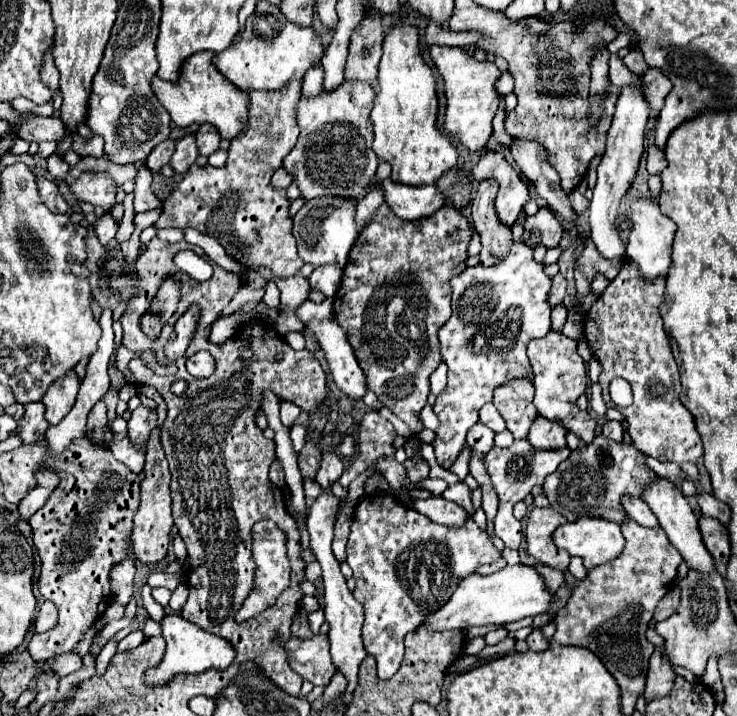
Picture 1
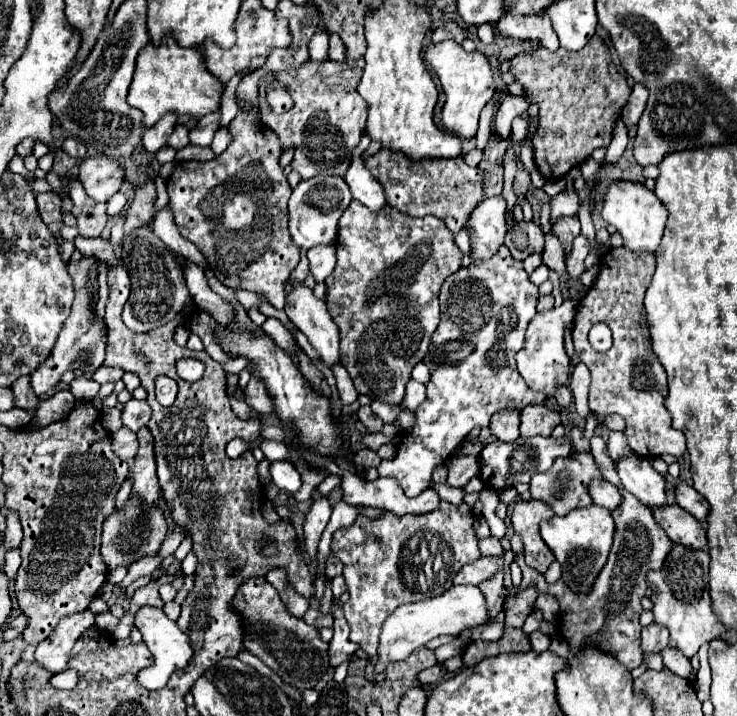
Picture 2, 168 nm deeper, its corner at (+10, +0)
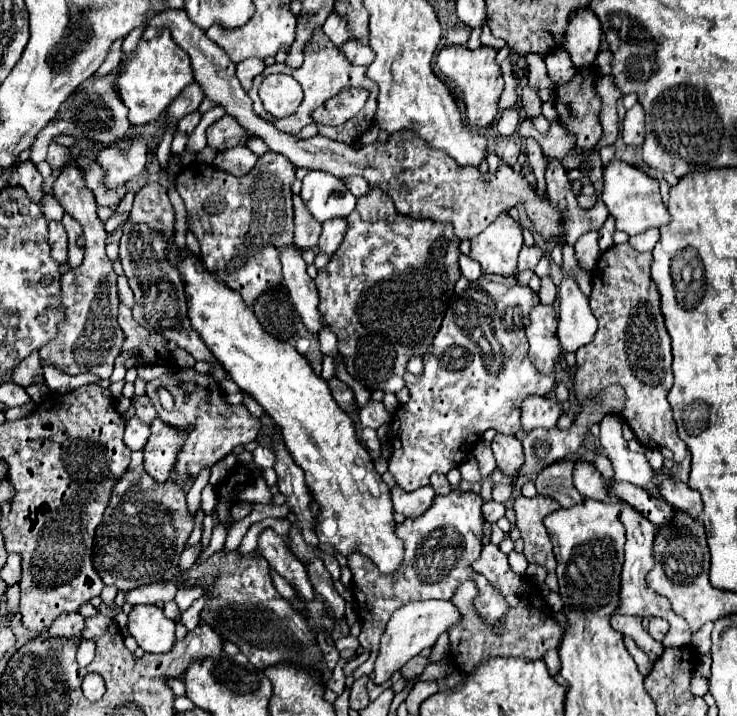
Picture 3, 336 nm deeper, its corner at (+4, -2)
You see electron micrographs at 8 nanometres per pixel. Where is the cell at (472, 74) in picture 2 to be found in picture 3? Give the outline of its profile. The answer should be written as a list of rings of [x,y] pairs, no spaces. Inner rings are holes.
[[[445,46],[437,54],[439,70],[451,82],[455,82],[455,86],[461,92],[469,128],[487,128],[497,116],[497,102],[503,92],[503,78],[501,68],[495,64],[495,54],[497,50],[489,46],[481,46],[477,50],[469,50],[465,46]]]

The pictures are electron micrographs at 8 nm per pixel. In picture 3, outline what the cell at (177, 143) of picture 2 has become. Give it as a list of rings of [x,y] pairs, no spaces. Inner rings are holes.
[[[197,110],[191,112],[191,114],[187,114],[187,116],[179,122],[177,132],[181,132],[181,134],[191,134],[191,132],[195,130],[195,126],[199,124],[199,120],[201,120],[201,114],[199,114]]]

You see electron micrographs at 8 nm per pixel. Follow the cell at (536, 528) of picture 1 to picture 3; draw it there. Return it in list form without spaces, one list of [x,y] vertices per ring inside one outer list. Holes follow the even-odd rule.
[[[519,496],[513,504],[517,526],[521,530],[521,538],[525,542],[525,558],[531,564],[545,566],[549,572],[555,572],[555,556],[553,546],[549,540],[549,534],[545,530],[543,518],[549,512],[555,512],[559,508],[559,502],[549,500],[545,496],[525,498]]]

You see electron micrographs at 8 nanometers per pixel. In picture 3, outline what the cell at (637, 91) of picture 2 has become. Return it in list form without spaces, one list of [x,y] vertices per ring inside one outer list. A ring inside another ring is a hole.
[[[637,102],[631,110],[627,110],[625,120],[623,120],[623,132],[621,132],[625,144],[643,144],[645,136],[645,112],[643,106]]]

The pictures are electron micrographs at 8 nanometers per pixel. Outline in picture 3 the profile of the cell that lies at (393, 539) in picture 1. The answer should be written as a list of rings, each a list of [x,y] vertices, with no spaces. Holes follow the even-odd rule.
[[[475,492],[469,494],[447,494],[437,496],[435,504],[417,518],[407,518],[403,524],[397,524],[395,534],[405,542],[405,560],[393,574],[381,574],[377,564],[371,562],[365,554],[351,552],[347,554],[349,568],[353,572],[353,594],[359,608],[359,622],[361,634],[357,640],[361,642],[363,650],[377,650],[381,634],[389,616],[403,604],[413,600],[429,600],[441,598],[449,600],[455,588],[471,579],[478,582],[479,596],[474,600],[477,614],[487,624],[493,624],[499,632],[499,618],[505,616],[507,604],[501,598],[498,590],[486,579],[475,579],[471,572],[471,564],[481,554],[481,540],[483,540],[483,514],[481,514],[481,496]]]

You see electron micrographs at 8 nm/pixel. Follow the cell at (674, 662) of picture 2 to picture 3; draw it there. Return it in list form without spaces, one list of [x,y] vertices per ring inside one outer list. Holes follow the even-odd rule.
[[[695,672],[693,680],[691,680],[691,692],[695,696],[705,696],[709,692],[709,680],[705,676],[701,676],[699,672]]]

